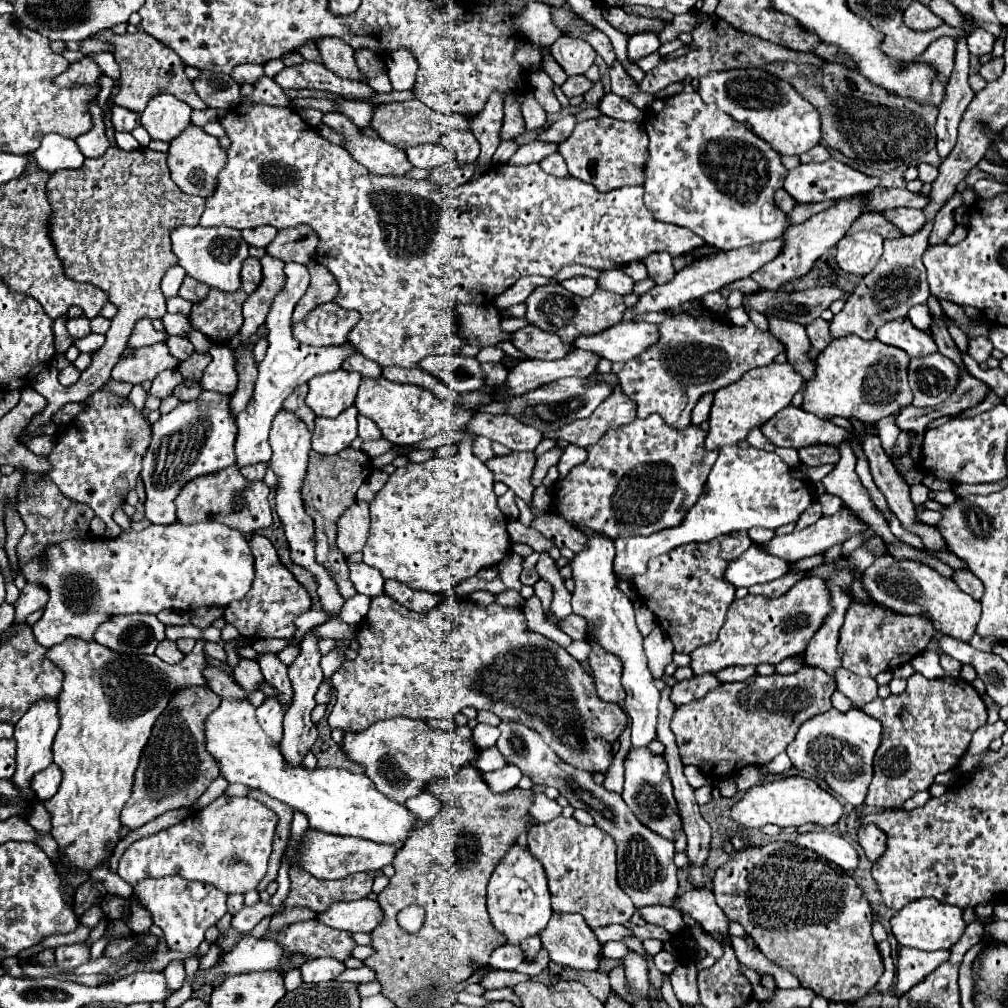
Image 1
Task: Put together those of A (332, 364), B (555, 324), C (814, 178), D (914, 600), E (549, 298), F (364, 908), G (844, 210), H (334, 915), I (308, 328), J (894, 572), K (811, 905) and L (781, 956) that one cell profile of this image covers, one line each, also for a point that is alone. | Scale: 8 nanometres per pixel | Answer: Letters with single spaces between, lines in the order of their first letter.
A
B E
C
D J
F H
G
I
K L

